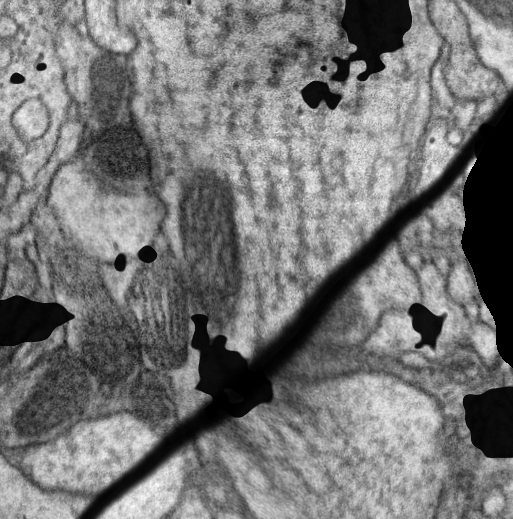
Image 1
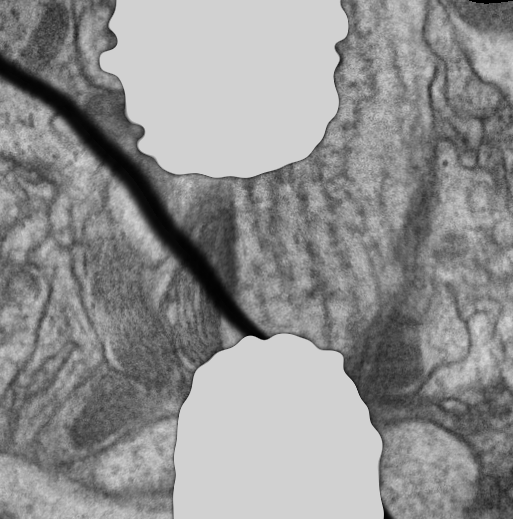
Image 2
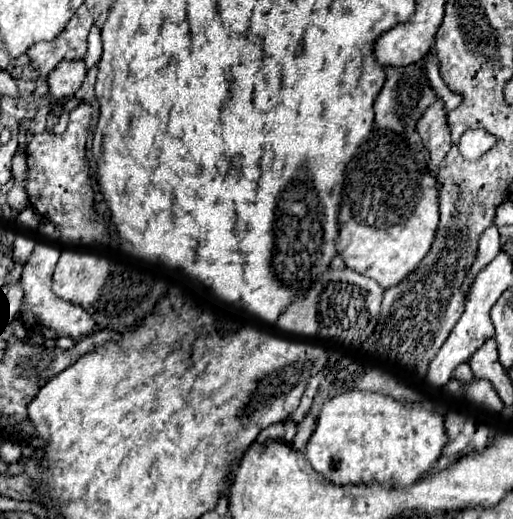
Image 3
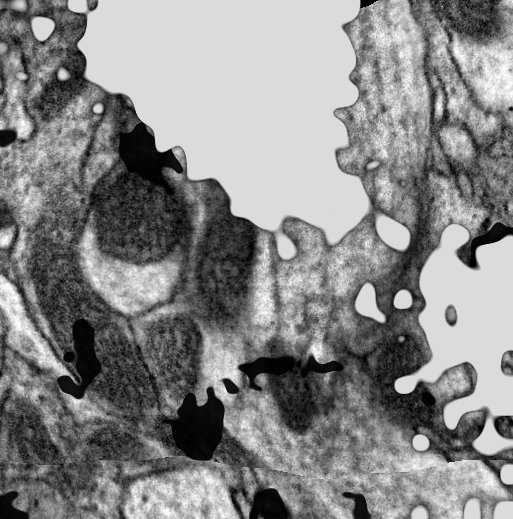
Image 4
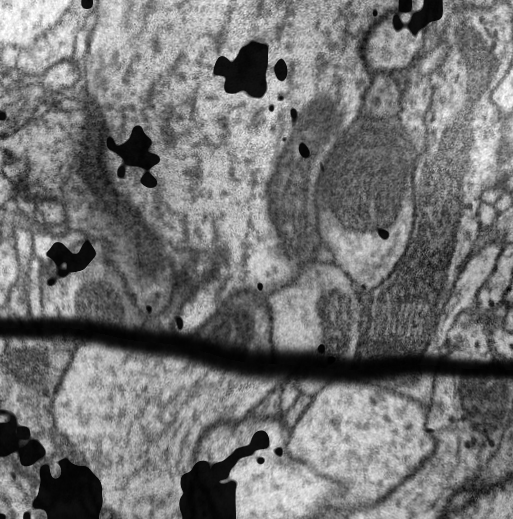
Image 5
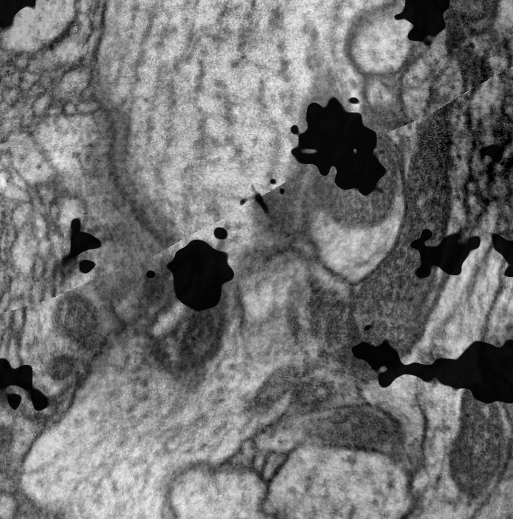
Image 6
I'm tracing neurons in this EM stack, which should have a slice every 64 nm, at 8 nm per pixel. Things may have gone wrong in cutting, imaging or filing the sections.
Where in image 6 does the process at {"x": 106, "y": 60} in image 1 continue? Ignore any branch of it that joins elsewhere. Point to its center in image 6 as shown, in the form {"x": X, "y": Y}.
{"x": 376, "y": 93}

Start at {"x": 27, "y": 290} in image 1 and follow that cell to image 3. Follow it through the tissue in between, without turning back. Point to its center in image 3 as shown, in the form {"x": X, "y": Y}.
{"x": 485, "y": 364}

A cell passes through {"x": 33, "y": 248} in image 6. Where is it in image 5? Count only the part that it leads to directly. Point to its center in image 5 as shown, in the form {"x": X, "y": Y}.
{"x": 5, "y": 263}

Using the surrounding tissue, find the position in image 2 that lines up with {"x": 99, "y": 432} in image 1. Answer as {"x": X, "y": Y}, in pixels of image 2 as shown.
{"x": 160, "y": 432}

